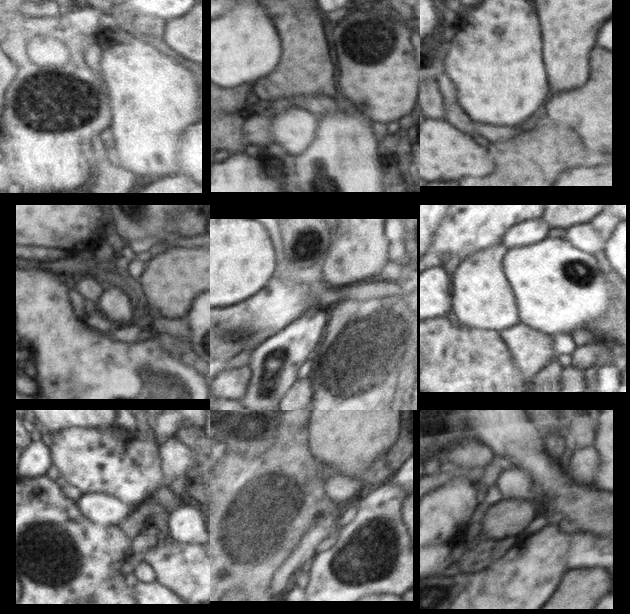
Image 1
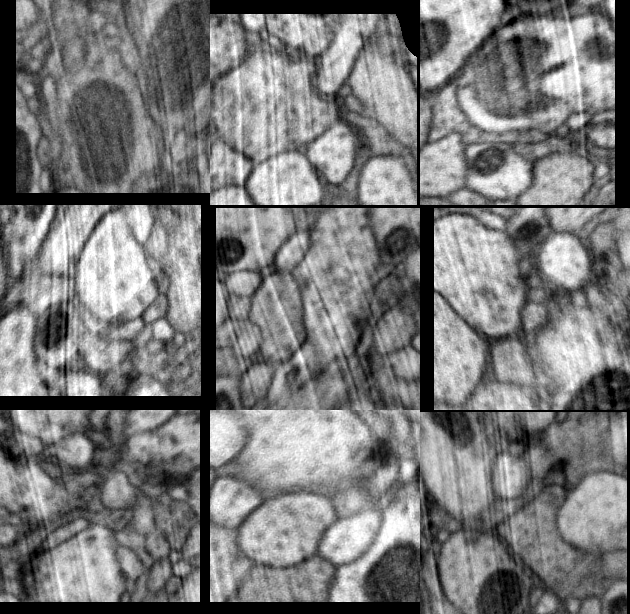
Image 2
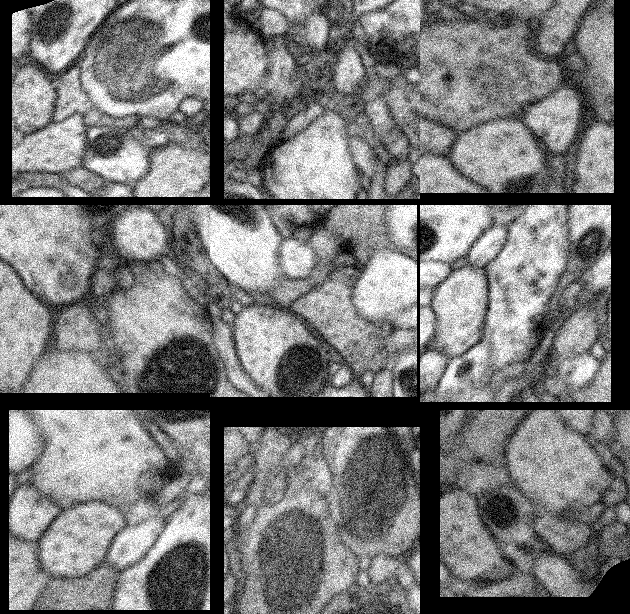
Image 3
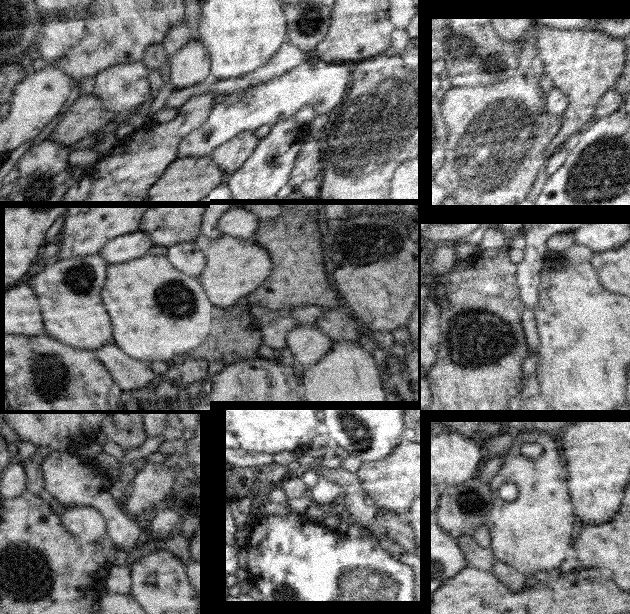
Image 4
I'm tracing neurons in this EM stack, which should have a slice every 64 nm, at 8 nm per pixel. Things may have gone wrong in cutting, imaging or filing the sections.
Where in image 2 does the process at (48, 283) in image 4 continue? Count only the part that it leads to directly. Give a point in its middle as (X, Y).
(286, 184)

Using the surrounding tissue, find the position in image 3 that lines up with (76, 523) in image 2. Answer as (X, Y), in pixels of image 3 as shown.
(313, 109)

